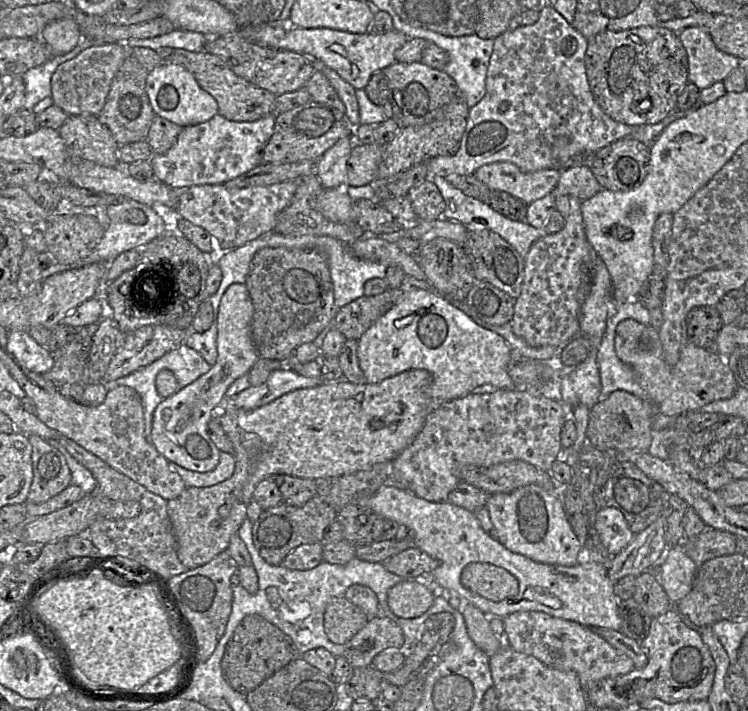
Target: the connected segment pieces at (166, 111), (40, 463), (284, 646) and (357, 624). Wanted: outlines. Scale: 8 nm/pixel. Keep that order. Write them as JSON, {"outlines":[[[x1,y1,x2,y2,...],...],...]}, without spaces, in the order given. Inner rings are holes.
{"outlines":[[[161,63,151,70,146,78,146,92,156,115,183,128,204,123,219,112,215,98,203,90,193,74,180,64]],[[28,435,32,446,33,480,27,502,43,503,61,493,71,482,71,472,64,456,45,439]],[[247,615,226,644,221,660,222,675,234,690,246,695,297,657,300,656,288,635,260,615]],[[345,597,333,598,324,612,324,630,335,644,344,645,367,621,367,615]]]}

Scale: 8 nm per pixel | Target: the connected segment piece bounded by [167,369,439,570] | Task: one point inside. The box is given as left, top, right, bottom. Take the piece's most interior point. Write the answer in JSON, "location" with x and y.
{"location":[338,428]}

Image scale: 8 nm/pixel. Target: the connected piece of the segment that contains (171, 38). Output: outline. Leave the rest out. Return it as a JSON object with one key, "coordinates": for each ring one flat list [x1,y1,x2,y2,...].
{"coordinates":[[174,29,167,34,152,38,131,38,125,44,128,48,146,47,157,50,162,47,171,47,199,52,204,50,206,42,206,36,201,33]]}

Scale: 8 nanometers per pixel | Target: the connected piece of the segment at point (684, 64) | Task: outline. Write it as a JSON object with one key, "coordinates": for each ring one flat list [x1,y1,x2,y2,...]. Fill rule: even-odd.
{"coordinates":[[642,26,624,31,604,31,587,39,588,43,585,53,586,75,593,97,605,114,617,122,629,126,641,126,660,123,677,109,678,97,688,82,688,56,678,34,661,27]]}

